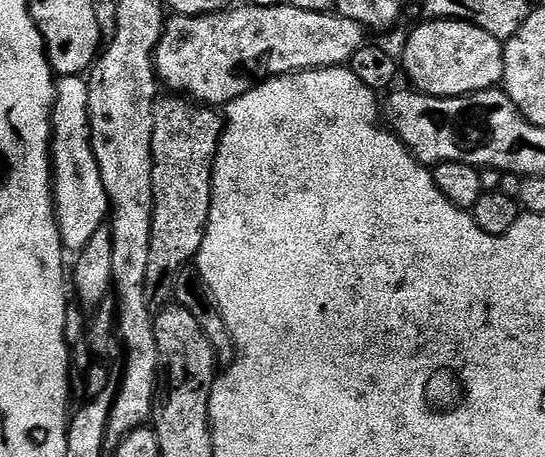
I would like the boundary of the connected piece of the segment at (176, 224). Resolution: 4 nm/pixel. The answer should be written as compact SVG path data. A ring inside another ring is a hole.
M167 94L155 102L153 122L153 234L149 246L149 271L145 298L153 310L162 310L175 299L175 283L183 268L198 257L211 213L211 179L225 120L214 107Z

